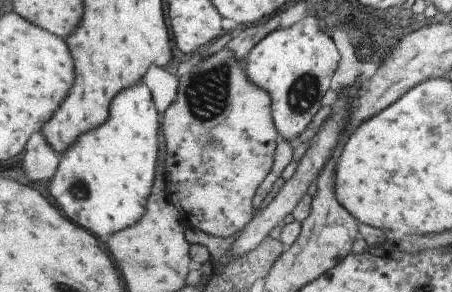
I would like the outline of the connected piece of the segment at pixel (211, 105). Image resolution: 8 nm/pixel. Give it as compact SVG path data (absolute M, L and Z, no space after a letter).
M222 48L216 54L201 60L190 69L189 73L182 76L179 86L178 100L165 112L162 118L162 128L167 144L166 152L166 180L169 200L182 213L186 228L198 228L207 234L214 236L232 236L243 230L245 226L254 218L254 196L262 182L270 174L275 163L275 154L279 145L280 136L277 124L273 119L272 97L259 86L256 86L245 71L246 62L239 61L228 48Z

